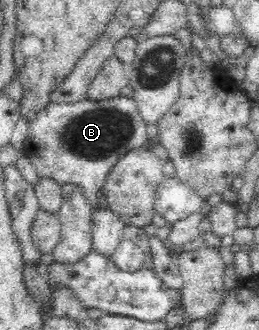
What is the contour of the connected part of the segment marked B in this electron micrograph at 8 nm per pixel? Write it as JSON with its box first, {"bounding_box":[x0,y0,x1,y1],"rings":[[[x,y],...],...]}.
{"bounding_box":[20,96,148,209],"rings":[[[116,96],[98,101],[86,97],[74,103],[50,103],[29,123],[28,139],[20,152],[37,171],[38,177],[50,177],[60,185],[71,183],[78,186],[94,209],[98,206],[99,191],[105,184],[107,173],[117,161],[130,150],[148,146],[146,127],[146,120],[133,97]]]}

